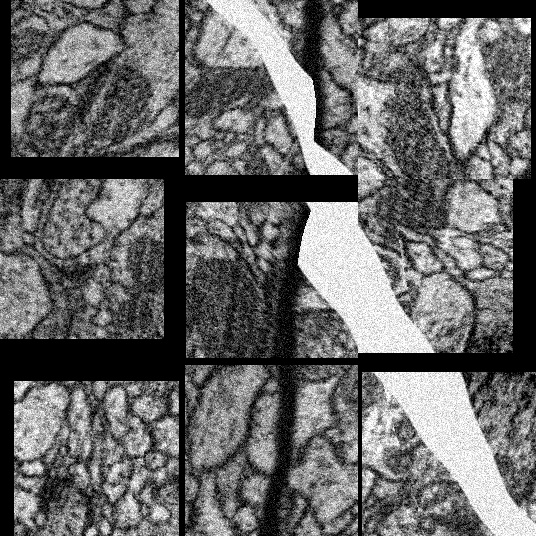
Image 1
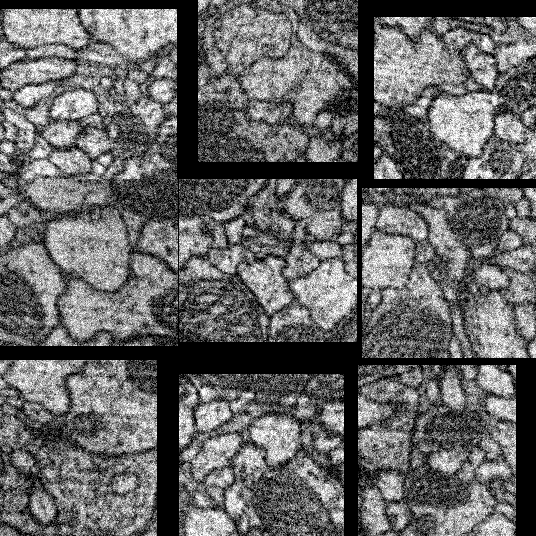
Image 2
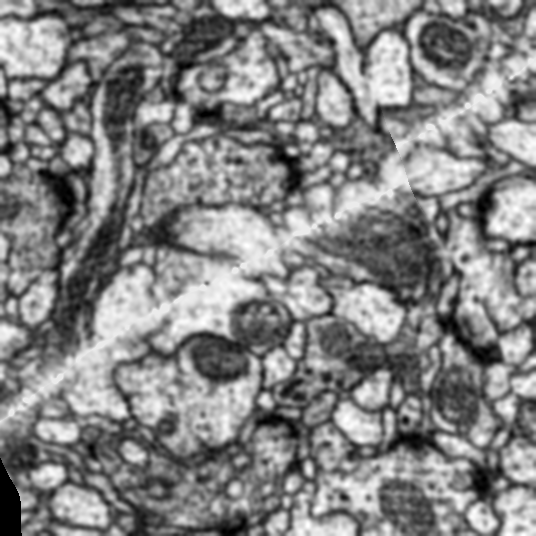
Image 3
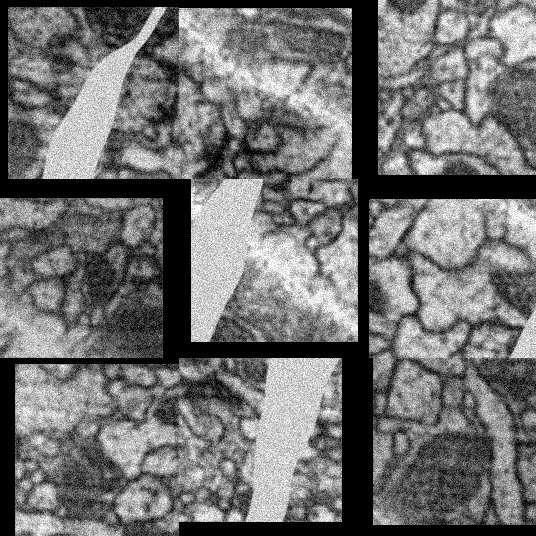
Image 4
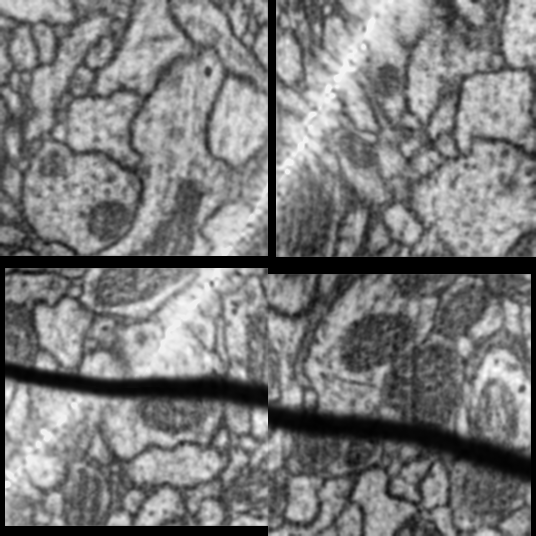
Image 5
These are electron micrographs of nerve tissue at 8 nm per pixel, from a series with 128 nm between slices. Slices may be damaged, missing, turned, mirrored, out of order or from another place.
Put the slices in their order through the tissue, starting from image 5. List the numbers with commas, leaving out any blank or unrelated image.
5, 4, 2, 1, 3

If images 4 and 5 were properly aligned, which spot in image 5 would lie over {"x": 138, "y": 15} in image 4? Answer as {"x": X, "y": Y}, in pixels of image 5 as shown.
{"x": 421, "y": 394}

